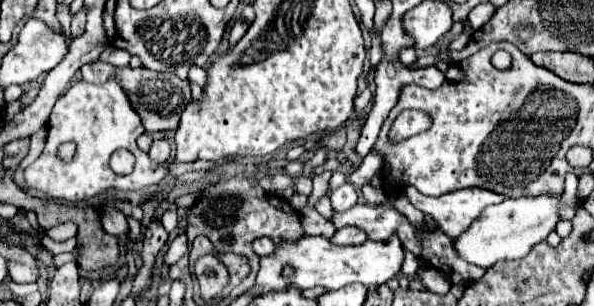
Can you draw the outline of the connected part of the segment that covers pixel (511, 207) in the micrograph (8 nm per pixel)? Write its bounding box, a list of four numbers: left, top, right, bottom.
[454,197,560,269]

